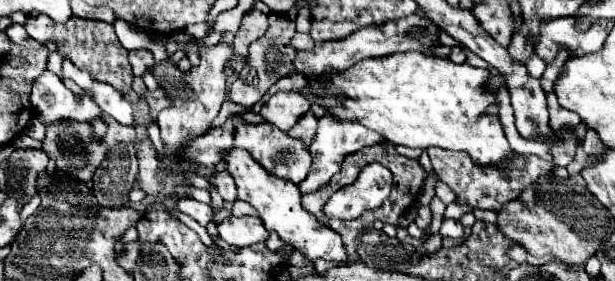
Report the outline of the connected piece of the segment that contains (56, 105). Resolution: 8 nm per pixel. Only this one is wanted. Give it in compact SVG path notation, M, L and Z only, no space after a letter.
M43 71L31 83L31 103L41 123L55 123L59 119L91 121L101 115L101 107L95 103L91 93L85 91L77 97L51 71Z

